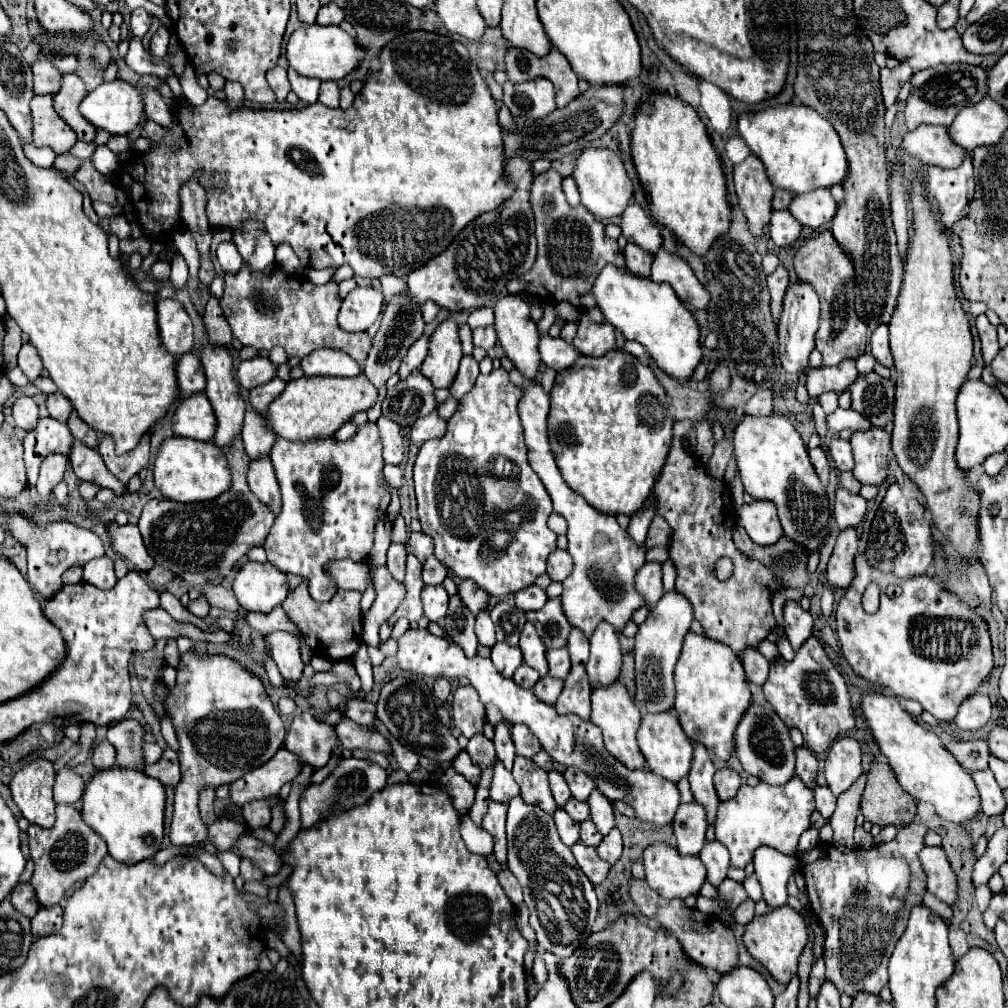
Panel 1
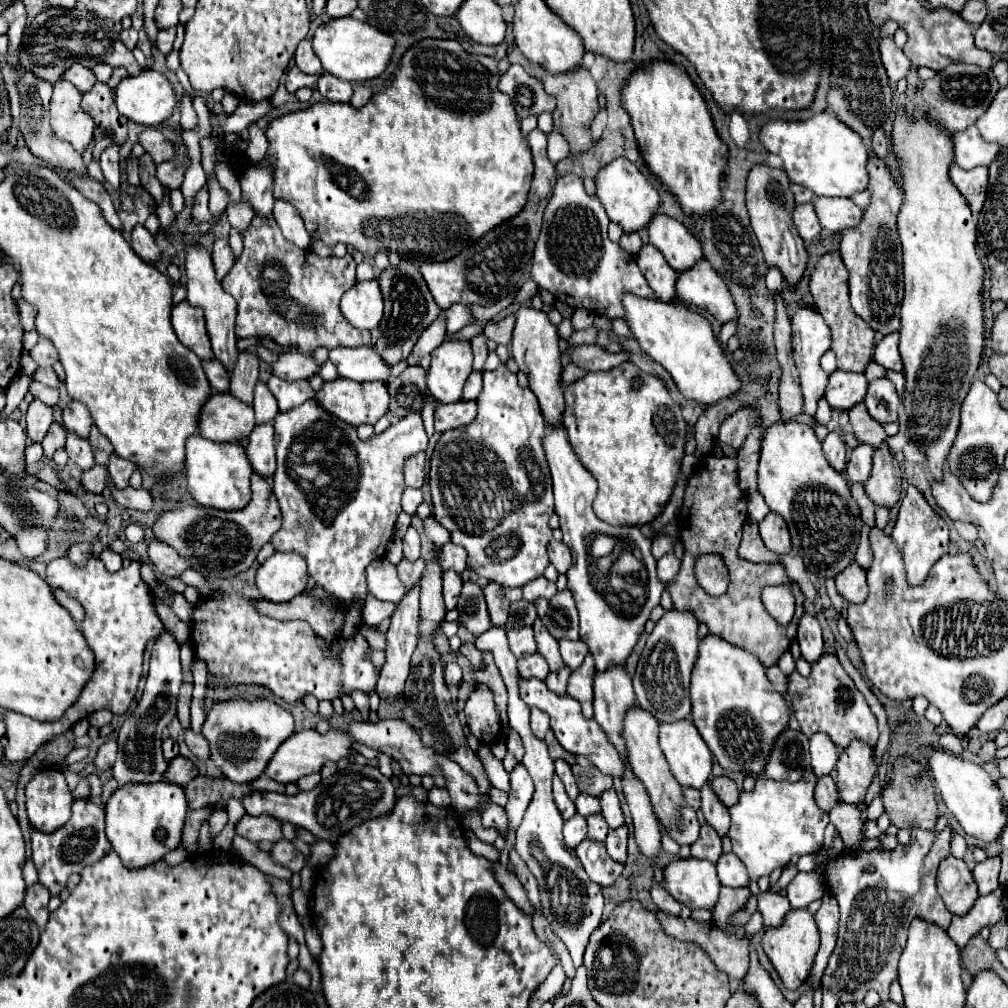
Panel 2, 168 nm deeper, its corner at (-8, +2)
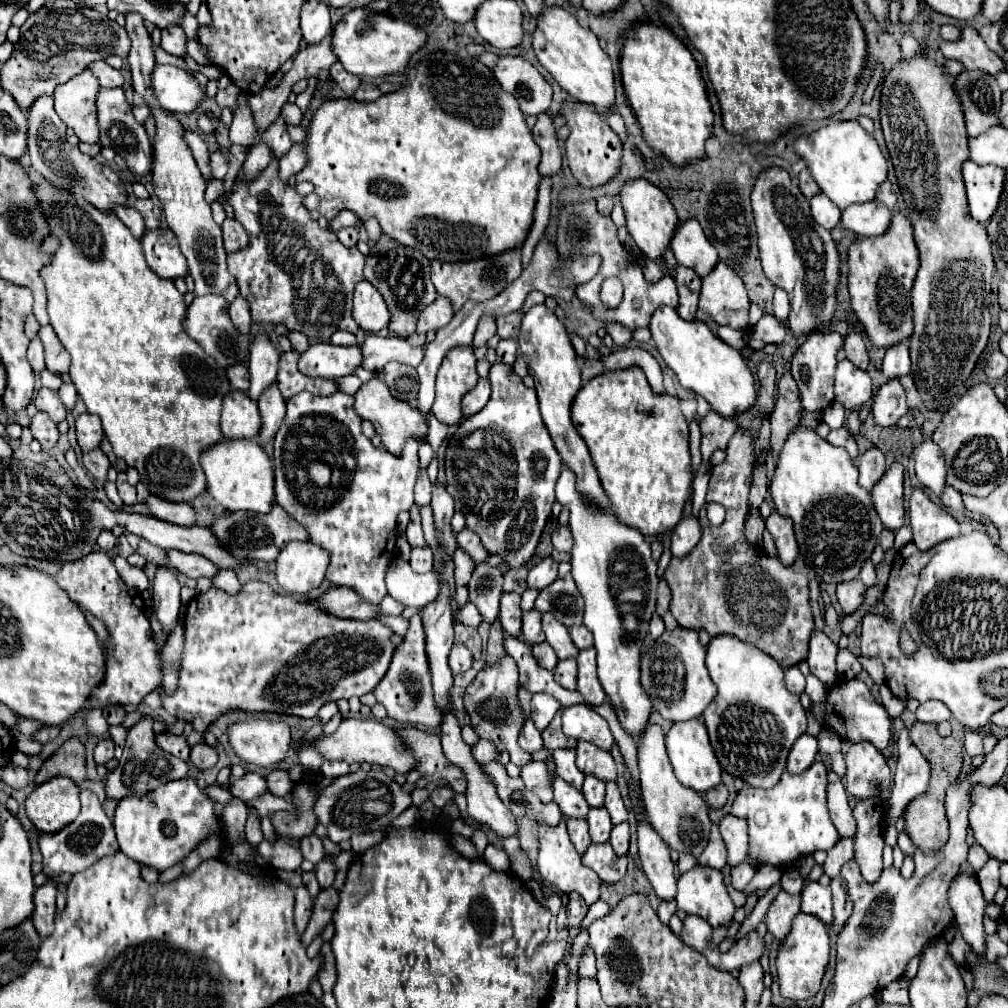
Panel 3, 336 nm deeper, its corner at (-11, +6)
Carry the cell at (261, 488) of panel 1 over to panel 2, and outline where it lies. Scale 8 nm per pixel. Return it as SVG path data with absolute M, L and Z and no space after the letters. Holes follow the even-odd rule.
M270 424L256 426L250 434L250 444L246 448L248 460L264 478L272 478L276 474L276 456L274 456L274 428Z

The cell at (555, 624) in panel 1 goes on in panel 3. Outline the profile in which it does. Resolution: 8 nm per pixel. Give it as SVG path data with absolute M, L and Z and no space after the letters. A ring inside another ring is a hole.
M571 574L557 576L553 584L543 588L535 608L539 612L551 612L567 628L583 624L583 598L579 596Z

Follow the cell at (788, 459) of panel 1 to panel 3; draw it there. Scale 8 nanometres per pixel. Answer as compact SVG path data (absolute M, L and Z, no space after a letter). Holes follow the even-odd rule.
M797 428L785 442L783 452L771 480L771 496L781 516L789 516L795 524L795 536L799 542L801 558L815 572L815 576L827 584L841 584L855 580L861 566L869 560L883 524L875 512L871 494L857 484L857 468L843 448L831 446L827 440L819 438L815 430Z

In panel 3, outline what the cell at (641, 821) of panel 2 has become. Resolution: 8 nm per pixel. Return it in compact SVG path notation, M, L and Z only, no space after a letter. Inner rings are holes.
M639 822L639 858L643 870L659 900L673 900L677 892L675 864L669 858L669 848L649 822Z

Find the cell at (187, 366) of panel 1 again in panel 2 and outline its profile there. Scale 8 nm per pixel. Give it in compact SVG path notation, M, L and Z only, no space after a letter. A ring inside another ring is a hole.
M206 360L206 362L202 362L202 368L204 368L204 372L208 376L208 382L210 382L214 392L226 392L230 388L228 374L218 360Z

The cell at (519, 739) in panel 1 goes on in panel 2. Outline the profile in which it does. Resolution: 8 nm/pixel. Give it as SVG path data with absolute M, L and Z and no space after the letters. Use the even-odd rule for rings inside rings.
M532 708L532 714L530 714L530 726L532 726L534 736L540 738L540 740L544 740L546 732L550 730L550 718L548 718L548 714L540 712L538 708Z

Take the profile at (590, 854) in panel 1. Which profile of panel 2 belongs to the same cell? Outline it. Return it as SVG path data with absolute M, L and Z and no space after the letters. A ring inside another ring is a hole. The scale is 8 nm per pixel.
M582 840L580 846L576 846L576 854L586 870L586 874L592 878L592 882L600 886L610 886L616 882L616 878L622 874L624 864L612 860L604 848L604 842L598 840Z

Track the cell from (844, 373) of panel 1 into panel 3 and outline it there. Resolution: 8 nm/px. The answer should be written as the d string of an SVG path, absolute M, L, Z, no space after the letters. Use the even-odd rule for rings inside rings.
M849 360L837 364L835 374L835 400L841 402L847 410L863 406L871 396L871 378L867 372L855 368Z

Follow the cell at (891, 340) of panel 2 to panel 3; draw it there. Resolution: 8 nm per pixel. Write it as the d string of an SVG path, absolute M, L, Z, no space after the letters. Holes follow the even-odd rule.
M901 342L897 346L887 348L885 360L883 360L883 374L891 378L899 378L909 374L911 370L911 360L909 360L909 344Z

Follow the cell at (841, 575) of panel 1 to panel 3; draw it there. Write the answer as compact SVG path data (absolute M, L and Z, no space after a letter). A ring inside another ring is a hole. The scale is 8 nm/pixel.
M851 580L851 582L843 582L837 586L837 600L839 600L845 616L857 612L857 608L865 600L865 590L867 588L863 586L861 580Z

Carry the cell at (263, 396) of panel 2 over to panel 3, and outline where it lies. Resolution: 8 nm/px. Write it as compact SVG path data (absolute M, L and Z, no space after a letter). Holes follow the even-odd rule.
M257 334L251 344L251 358L249 358L249 372L251 372L251 388L249 396L259 400L261 392L275 382L277 376L277 362L279 362L279 348L271 342L267 334Z

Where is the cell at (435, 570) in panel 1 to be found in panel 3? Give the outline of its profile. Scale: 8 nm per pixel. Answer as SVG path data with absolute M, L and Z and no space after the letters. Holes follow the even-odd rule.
M463 528L459 534L457 534L457 544L479 564L483 560L487 560L491 554L483 548L479 536L475 536L475 532L471 532L469 528Z

